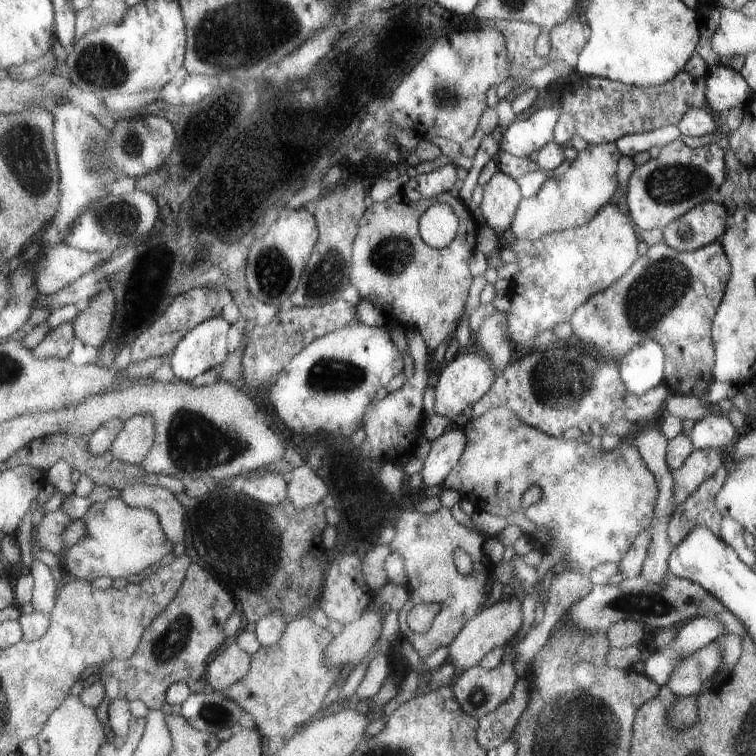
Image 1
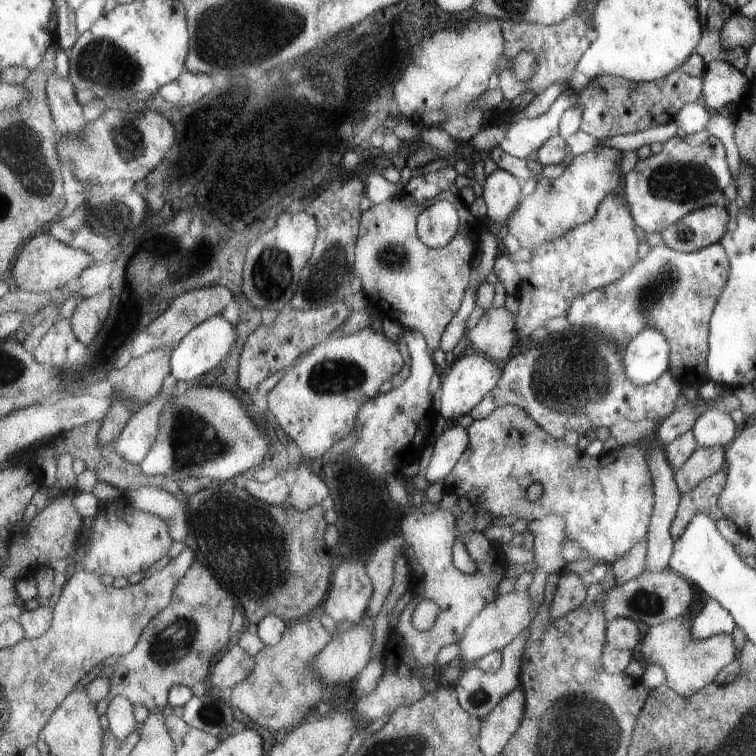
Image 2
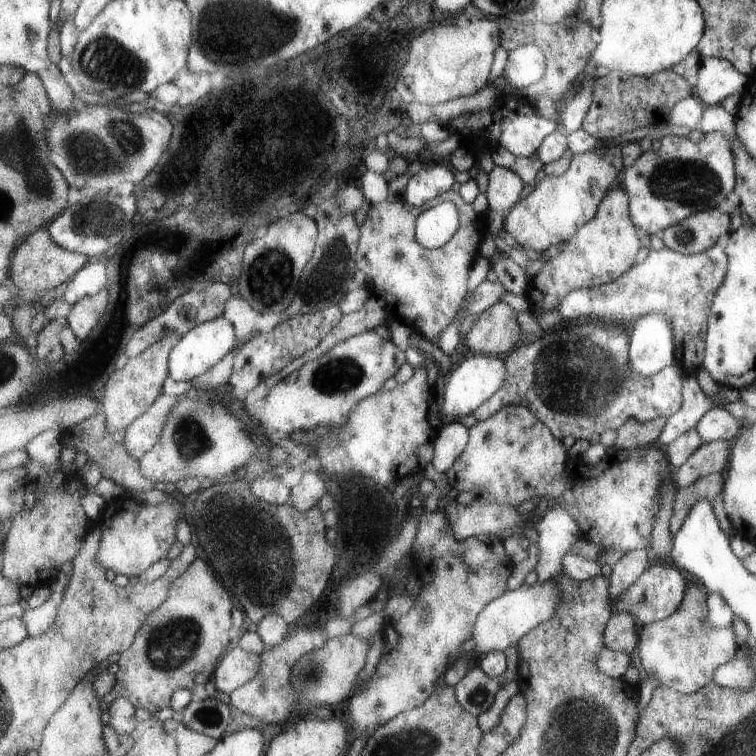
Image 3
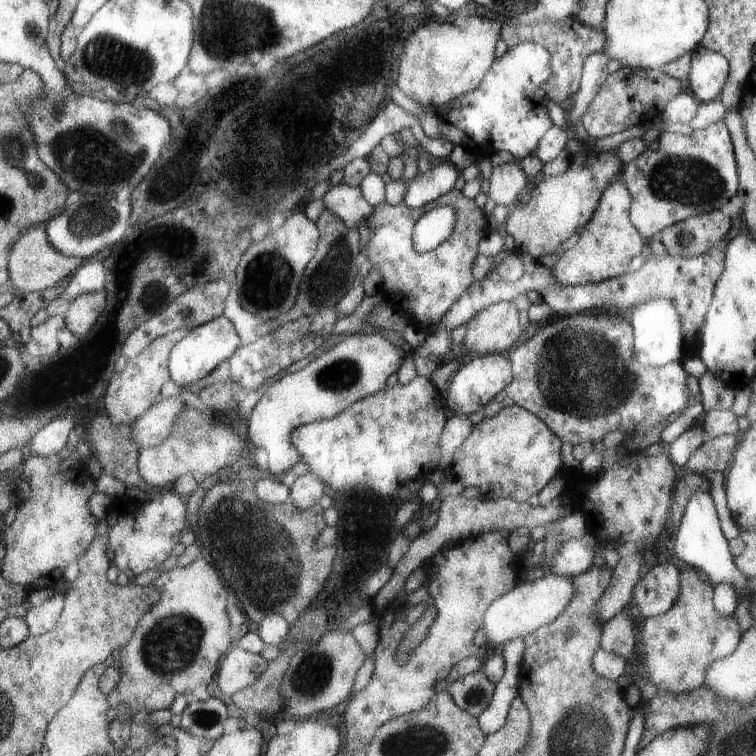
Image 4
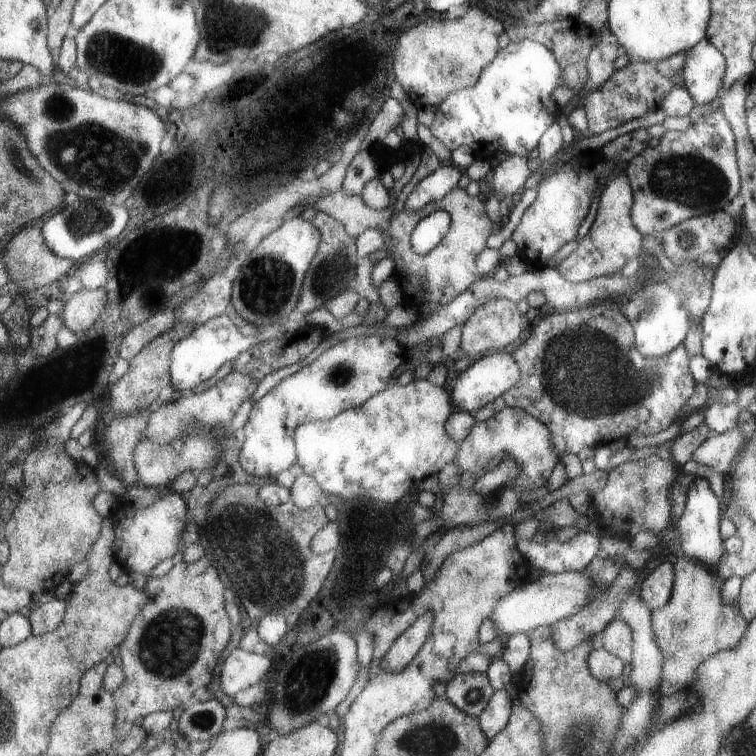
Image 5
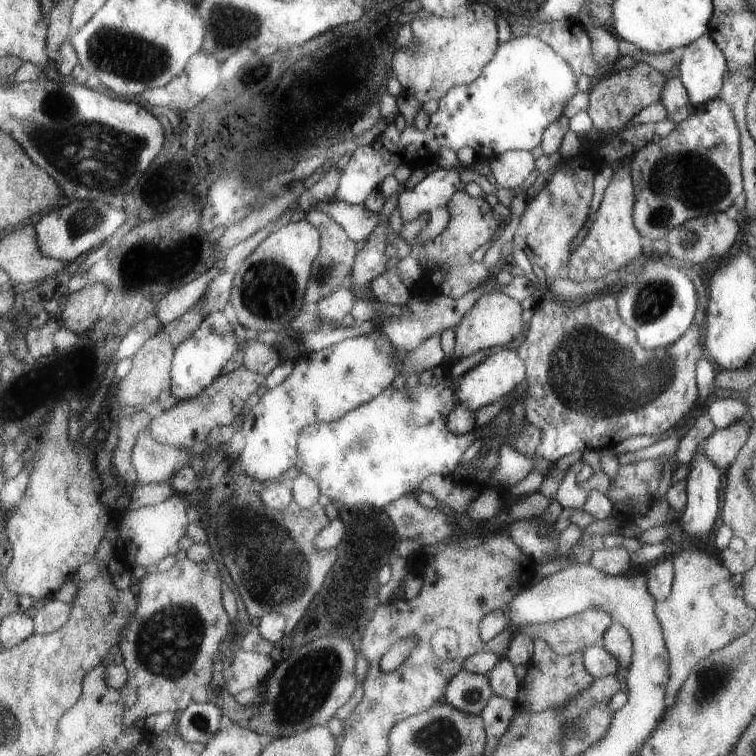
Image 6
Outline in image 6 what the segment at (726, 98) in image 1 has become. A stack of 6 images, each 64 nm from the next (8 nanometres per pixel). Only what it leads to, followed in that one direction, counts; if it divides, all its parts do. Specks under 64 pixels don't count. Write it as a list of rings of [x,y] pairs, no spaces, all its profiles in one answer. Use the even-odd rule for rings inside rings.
[[[709,34],[683,48],[675,76],[685,86],[691,108],[705,106],[717,98],[727,76],[727,62]]]

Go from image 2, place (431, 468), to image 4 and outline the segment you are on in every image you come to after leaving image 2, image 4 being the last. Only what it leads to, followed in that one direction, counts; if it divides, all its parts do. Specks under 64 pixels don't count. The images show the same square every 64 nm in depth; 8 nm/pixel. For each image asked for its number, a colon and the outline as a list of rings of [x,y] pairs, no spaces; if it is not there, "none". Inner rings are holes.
3: [[[459,420],[447,422],[437,438],[437,452],[433,458],[433,470],[437,474],[447,474],[459,460],[459,456],[467,450],[471,440],[471,428],[463,426]]]
4: [[[455,416],[455,418],[449,418],[449,424],[445,426],[445,434],[441,436],[441,452],[443,452],[443,458],[441,458],[441,464],[437,470],[447,470],[453,462],[455,462],[455,456],[459,454],[459,450],[465,446],[465,442],[473,436],[473,424],[469,418],[463,418],[463,416]]]

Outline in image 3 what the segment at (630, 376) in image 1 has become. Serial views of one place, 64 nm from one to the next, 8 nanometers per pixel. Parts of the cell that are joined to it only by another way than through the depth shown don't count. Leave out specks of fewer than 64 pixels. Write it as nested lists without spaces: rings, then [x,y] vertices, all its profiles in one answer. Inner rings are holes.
[[[647,314],[631,330],[631,336],[629,336],[629,368],[639,378],[653,378],[663,368],[677,362],[675,350],[677,350],[675,336],[673,336],[673,330],[671,330],[671,324],[667,322],[667,318],[663,318],[663,314]]]

